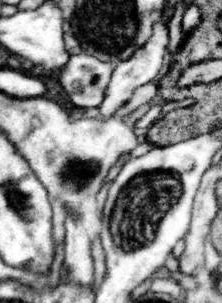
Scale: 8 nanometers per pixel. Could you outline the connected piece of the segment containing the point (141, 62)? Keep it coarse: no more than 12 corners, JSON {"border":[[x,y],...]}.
{"border":[[163,18],[151,40],[113,70],[103,120],[157,76],[169,44]]}

